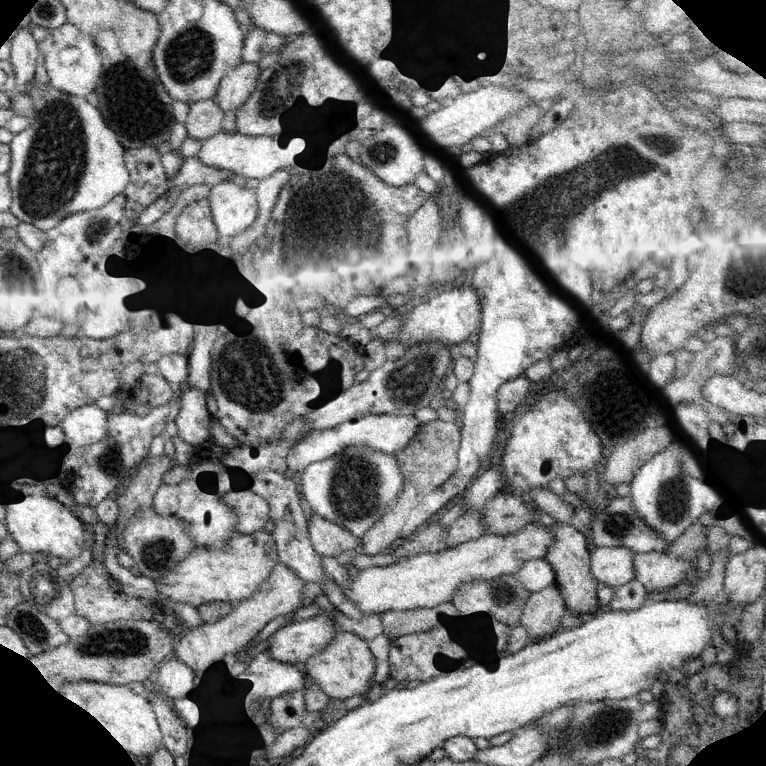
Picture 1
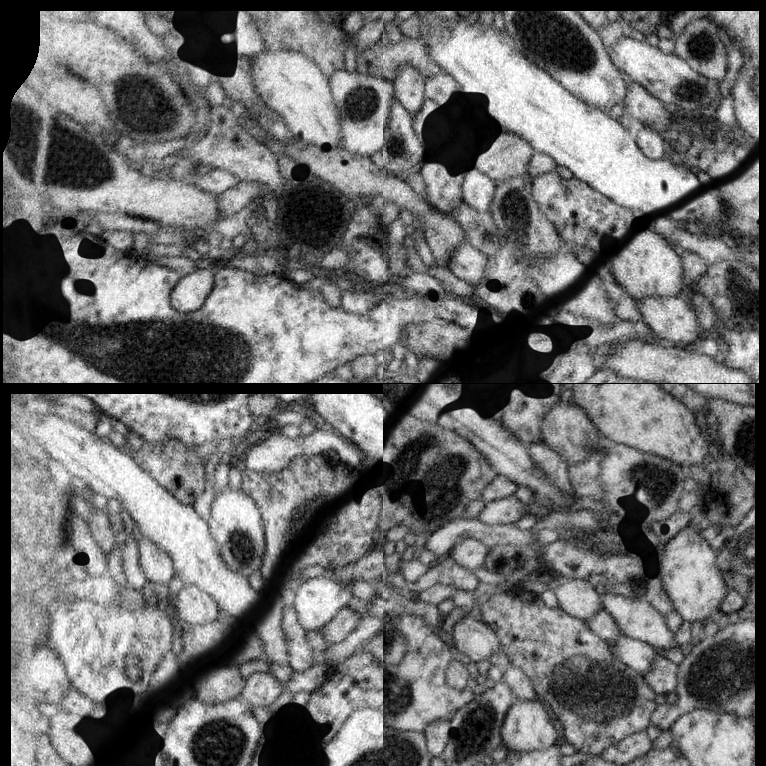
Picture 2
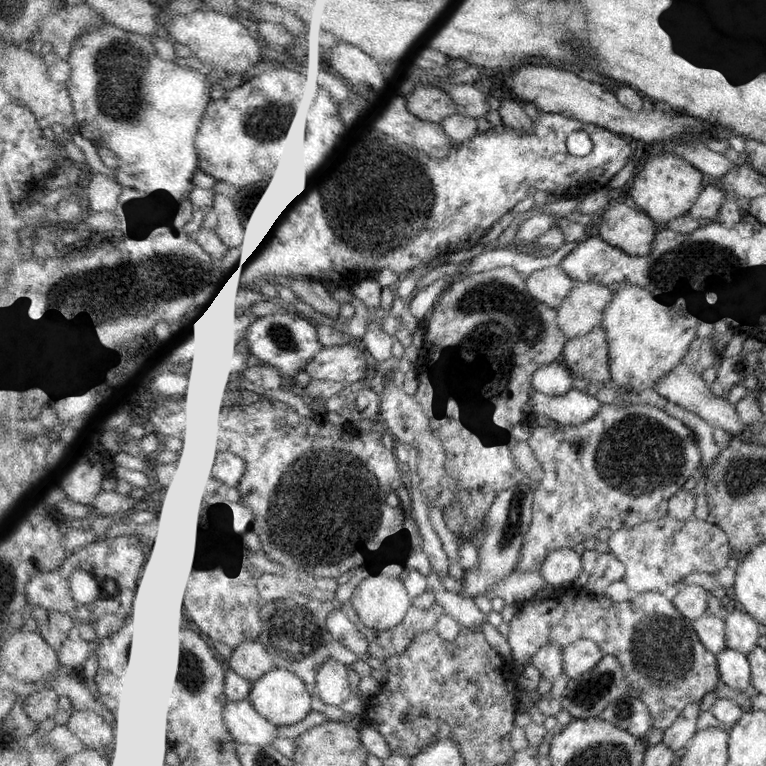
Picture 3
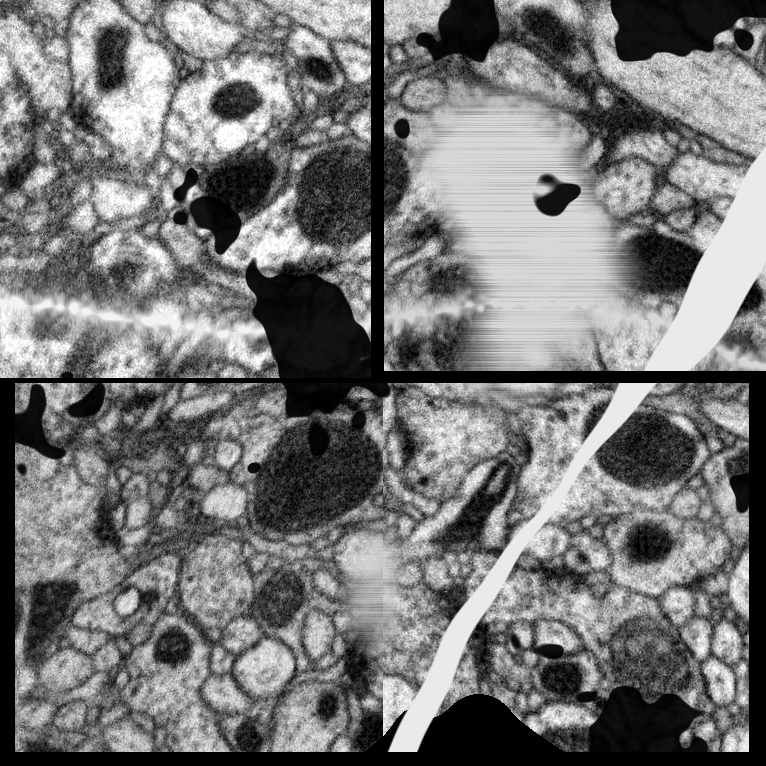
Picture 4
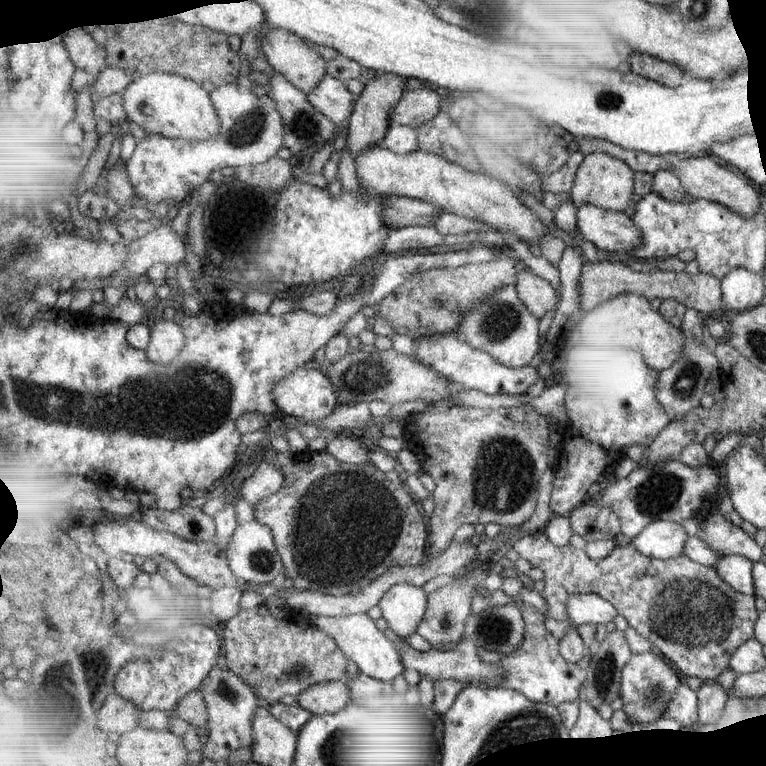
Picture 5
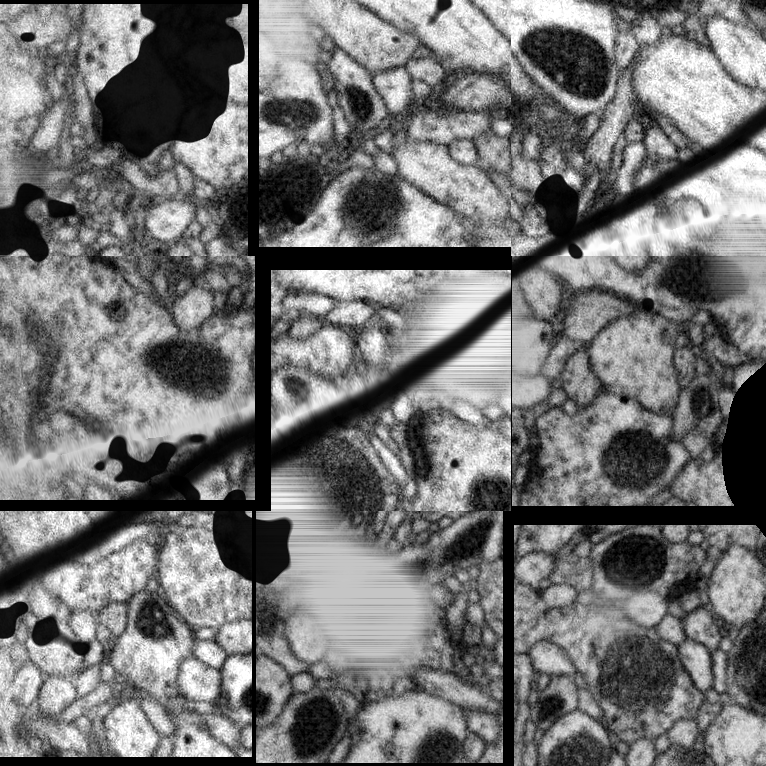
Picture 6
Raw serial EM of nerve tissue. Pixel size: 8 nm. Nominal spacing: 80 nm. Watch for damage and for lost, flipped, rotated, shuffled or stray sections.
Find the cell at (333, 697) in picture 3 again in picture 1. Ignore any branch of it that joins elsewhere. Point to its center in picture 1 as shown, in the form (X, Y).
(256, 157)

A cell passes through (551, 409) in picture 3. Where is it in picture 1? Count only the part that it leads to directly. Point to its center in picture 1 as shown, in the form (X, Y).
(389, 435)

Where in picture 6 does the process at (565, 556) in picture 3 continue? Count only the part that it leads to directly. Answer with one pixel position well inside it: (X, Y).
(530, 569)

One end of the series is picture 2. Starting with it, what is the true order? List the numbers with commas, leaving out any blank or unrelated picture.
2, 1, 5, 6, 4, 3

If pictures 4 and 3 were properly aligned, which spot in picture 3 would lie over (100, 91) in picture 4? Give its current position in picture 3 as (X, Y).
(105, 110)

